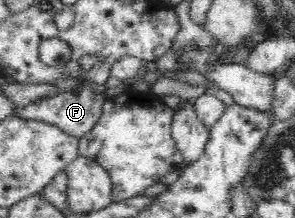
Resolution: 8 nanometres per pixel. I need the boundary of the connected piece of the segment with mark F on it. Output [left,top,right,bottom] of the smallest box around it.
[17,86,106,140]

